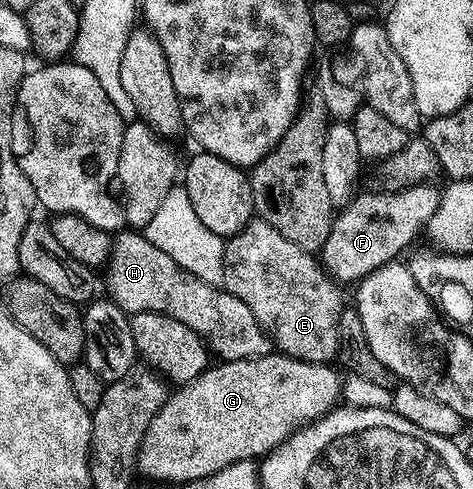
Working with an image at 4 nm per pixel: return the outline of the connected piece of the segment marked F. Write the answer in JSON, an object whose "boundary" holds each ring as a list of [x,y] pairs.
{"boundary":[[[426,184],[408,186],[403,192],[390,194],[358,193],[346,206],[340,207],[333,219],[331,236],[327,236],[327,244],[323,244],[319,252],[329,276],[341,284],[356,284],[380,266],[400,259],[413,236],[428,225],[435,208],[439,206],[441,190],[435,187]]]}

